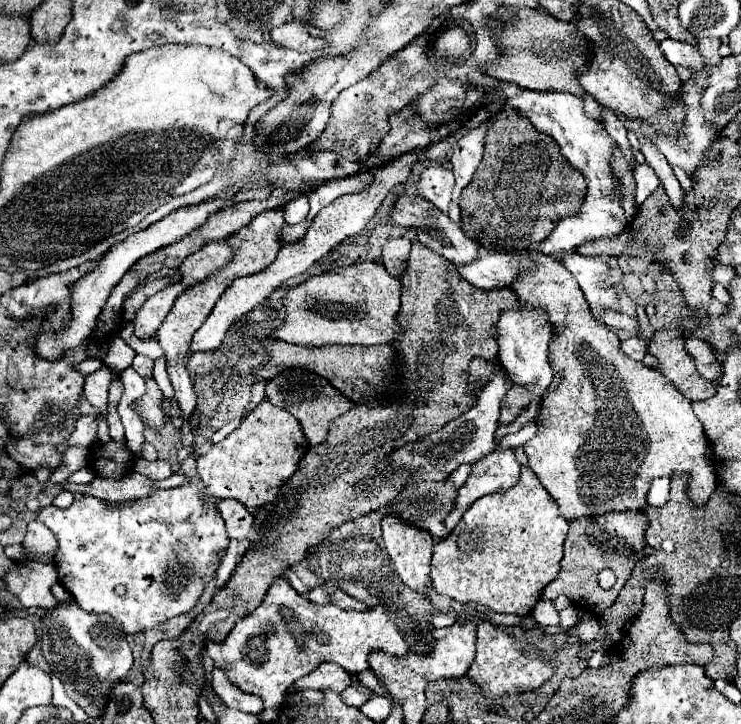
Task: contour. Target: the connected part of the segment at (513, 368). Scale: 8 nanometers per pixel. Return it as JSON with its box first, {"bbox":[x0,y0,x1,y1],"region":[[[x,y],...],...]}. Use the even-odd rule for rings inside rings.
{"bbox":[496,305,552,401],"region":[[[524,305],[508,309],[500,315],[496,323],[496,339],[500,345],[500,361],[514,383],[526,385],[534,393],[534,401],[540,397],[542,389],[552,381],[552,369],[548,369],[548,325],[544,325],[544,313],[532,313]]]}

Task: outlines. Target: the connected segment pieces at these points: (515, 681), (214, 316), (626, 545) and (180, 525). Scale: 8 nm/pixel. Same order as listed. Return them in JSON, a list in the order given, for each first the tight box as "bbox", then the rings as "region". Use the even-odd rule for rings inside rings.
[{"bbox":[468,621,552,699],"region":[[[482,621],[476,631],[476,659],[468,669],[472,681],[476,681],[482,693],[490,699],[500,699],[504,693],[530,691],[540,687],[552,675],[552,665],[540,659],[540,649],[528,643],[518,643],[514,635],[506,629],[492,625],[490,621]]]},{"bbox":[190,149,424,351],"region":[[[414,149],[410,153],[404,153],[402,157],[398,157],[394,163],[388,163],[380,169],[374,171],[374,183],[358,193],[358,195],[342,195],[338,199],[334,199],[330,205],[326,205],[324,209],[318,211],[318,215],[314,217],[310,229],[306,231],[302,241],[294,241],[294,243],[284,243],[276,261],[272,265],[268,265],[264,271],[256,273],[256,275],[246,275],[246,277],[238,277],[232,281],[232,285],[228,285],[228,289],[222,293],[222,297],[218,299],[214,311],[210,313],[210,317],[206,319],[206,323],[198,329],[198,333],[192,337],[190,343],[190,351],[210,351],[210,349],[218,349],[226,337],[226,331],[230,329],[230,325],[240,319],[242,315],[246,315],[248,311],[252,311],[256,305],[260,305],[264,299],[270,297],[270,293],[280,287],[286,279],[292,279],[300,273],[304,273],[306,269],[310,269],[318,259],[322,259],[332,247],[336,247],[342,239],[352,237],[356,233],[360,233],[368,221],[374,217],[374,213],[378,211],[378,207],[382,205],[384,197],[396,187],[408,181],[412,167],[416,161],[422,159],[424,149]]]},{"bbox":[542,511,648,615],"region":[[[640,511],[606,513],[572,521],[566,537],[564,559],[560,561],[562,571],[556,581],[552,581],[542,591],[542,599],[554,601],[558,595],[566,595],[574,607],[600,615],[616,601],[620,589],[630,579],[630,571],[636,567],[636,563],[646,557],[644,529],[648,529],[648,517],[644,517]],[[602,569],[612,569],[616,573],[616,585],[612,589],[602,589],[598,585],[598,573]]]},{"bbox":[38,455,228,635],"region":[[[188,455],[178,469],[186,481],[174,489],[154,491],[148,497],[136,499],[124,509],[108,509],[96,497],[76,499],[68,509],[44,507],[38,513],[38,521],[44,523],[58,541],[54,565],[58,569],[58,583],[72,593],[74,603],[88,613],[108,613],[122,623],[128,635],[138,631],[160,627],[162,623],[188,613],[198,603],[208,583],[216,577],[222,555],[228,547],[226,525],[220,515],[220,501],[204,501],[204,485],[196,473],[196,455]]]}]

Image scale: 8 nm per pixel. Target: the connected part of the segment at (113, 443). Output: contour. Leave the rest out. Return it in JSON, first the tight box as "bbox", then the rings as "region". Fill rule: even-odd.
{"bbox":[88,439,136,479],"region":[[[110,439],[108,443],[94,443],[88,455],[88,467],[102,479],[122,479],[134,469],[136,455],[130,451],[126,441]]]}

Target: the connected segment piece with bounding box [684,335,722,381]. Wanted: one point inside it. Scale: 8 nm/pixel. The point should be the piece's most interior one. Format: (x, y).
(708, 367)

